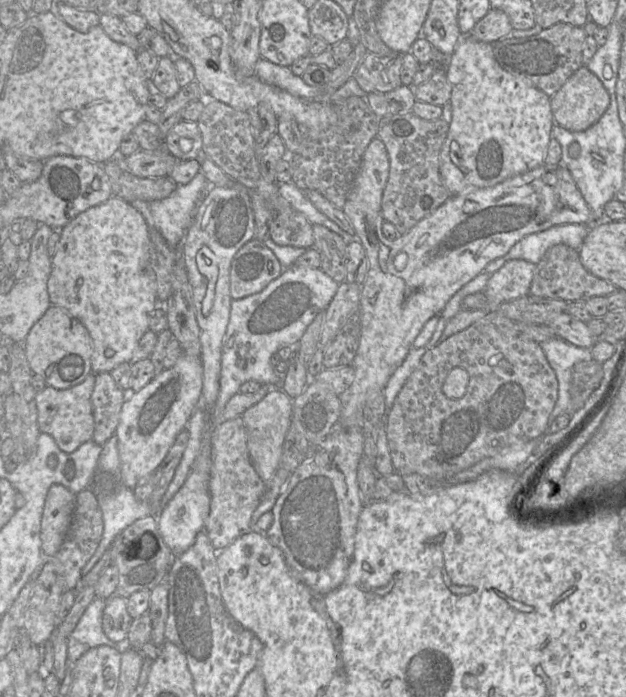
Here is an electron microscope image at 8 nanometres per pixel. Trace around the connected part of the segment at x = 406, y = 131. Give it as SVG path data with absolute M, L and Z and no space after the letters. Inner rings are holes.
M413 112L380 118L377 137L385 144L389 156L389 176L382 195L382 216L385 221L395 226L399 235L407 233L451 196L441 178L439 169L440 151L447 138L448 130L449 124L442 118L426 120Z

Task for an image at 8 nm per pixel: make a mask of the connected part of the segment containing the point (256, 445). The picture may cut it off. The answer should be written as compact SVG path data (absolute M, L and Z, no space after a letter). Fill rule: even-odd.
M281 388L272 389L259 402L242 414L247 448L252 465L264 483L269 482L279 467L283 443L292 420L292 401Z

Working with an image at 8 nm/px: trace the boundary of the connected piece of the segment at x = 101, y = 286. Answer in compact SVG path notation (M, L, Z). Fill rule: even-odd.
M112 196L80 213L59 231L60 240L47 283L51 304L66 310L88 330L93 344L92 373L110 373L121 363L134 362L134 350L149 330L151 313L159 306L156 276L150 262L149 227L143 215L131 203Z

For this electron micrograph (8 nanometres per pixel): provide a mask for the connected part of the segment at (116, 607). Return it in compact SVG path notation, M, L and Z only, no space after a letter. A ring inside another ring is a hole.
M114 594L105 600L102 628L106 636L117 644L128 644L128 632L132 617L125 598Z

